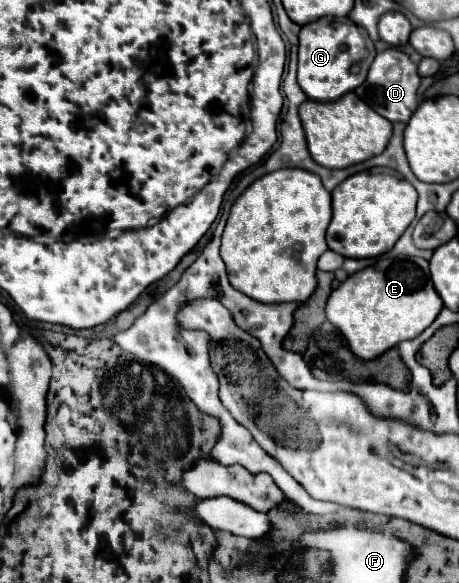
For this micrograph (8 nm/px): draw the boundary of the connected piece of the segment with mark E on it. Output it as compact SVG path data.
M378 259L374 265L350 275L332 291L326 303L326 319L346 337L350 351L364 361L380 357L406 339L418 337L434 323L442 309L436 293L428 261L412 259Z

